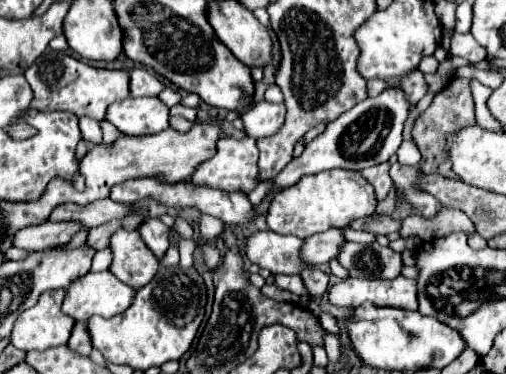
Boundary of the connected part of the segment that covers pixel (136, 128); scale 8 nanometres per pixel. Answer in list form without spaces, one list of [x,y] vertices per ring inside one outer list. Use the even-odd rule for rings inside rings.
[[[127,97],[107,109],[105,121],[113,123],[123,135],[139,137],[161,133],[169,127],[169,109],[157,97]]]

